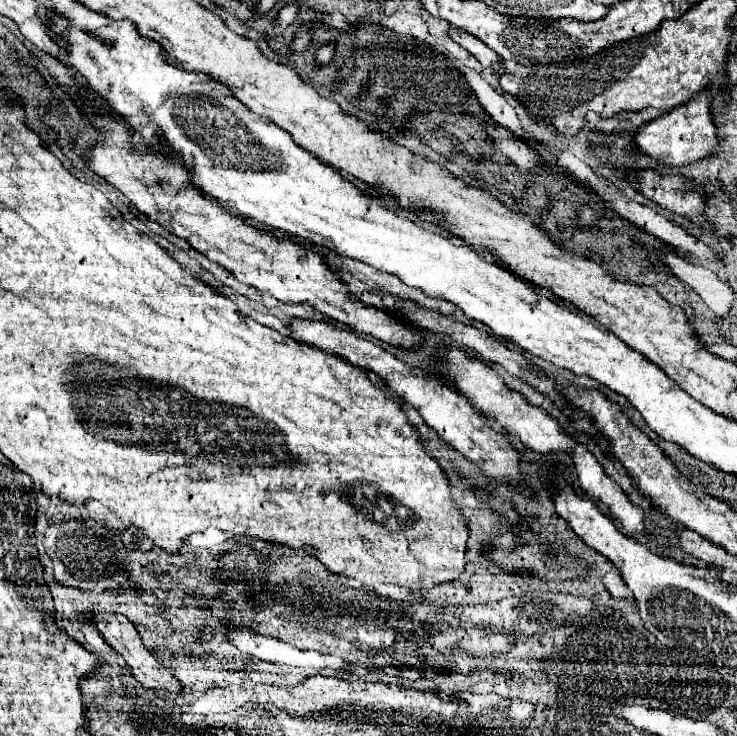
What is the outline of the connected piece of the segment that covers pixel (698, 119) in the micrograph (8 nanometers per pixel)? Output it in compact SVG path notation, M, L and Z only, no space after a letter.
M701 91L685 105L679 105L677 109L649 121L645 127L637 131L635 145L639 147L641 153L655 157L661 165L669 167L683 167L713 155L719 145L719 135L717 135L717 125L713 123L709 93Z

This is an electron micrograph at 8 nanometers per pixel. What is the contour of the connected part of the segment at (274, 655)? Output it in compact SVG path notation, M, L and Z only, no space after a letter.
M247 627L229 629L229 639L241 653L271 663L320 670L326 667L343 670L347 662L333 655L322 655L316 651L301 651L289 643L277 641L269 635L257 635Z

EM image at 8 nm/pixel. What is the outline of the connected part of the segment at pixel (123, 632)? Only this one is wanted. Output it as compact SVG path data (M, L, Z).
M93 611L93 621L105 641L123 655L129 663L133 677L147 689L167 689L171 691L171 673L155 669L155 657L141 643L137 627L119 613Z

